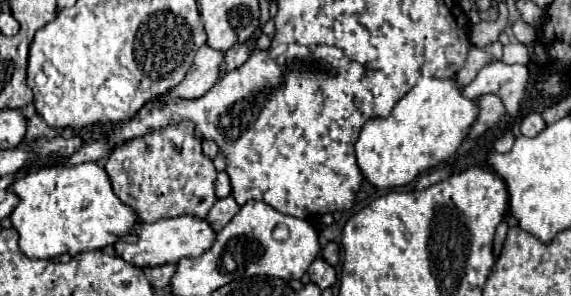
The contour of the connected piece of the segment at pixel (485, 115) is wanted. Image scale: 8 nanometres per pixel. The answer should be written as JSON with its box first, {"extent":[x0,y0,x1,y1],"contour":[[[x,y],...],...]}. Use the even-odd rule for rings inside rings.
{"extent":[468,93,506,139],"contour":[[[488,93],[488,95],[480,97],[480,99],[478,99],[478,107],[480,107],[480,115],[478,115],[476,123],[472,125],[472,129],[470,129],[470,133],[468,133],[470,139],[480,137],[490,125],[496,125],[496,123],[504,117],[504,113],[506,113],[504,103],[502,103],[500,97],[494,95],[494,93]]]}

